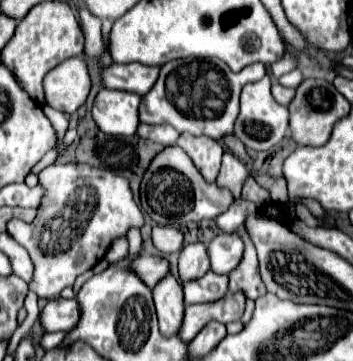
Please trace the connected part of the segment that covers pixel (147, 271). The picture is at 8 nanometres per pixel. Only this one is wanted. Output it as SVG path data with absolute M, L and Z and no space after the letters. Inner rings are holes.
M142 255L136 261L136 273L148 281L148 287L156 287L164 275L170 273L170 261L166 261L162 255Z

